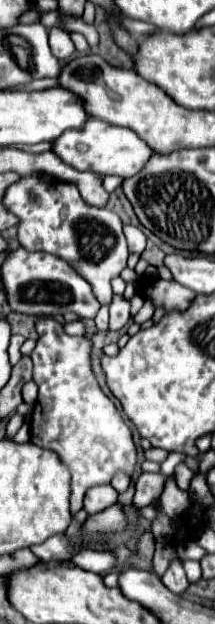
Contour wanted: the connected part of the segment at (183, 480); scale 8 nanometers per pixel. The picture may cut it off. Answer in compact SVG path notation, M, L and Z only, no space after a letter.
M185 462L175 468L175 480L177 480L177 486L179 486L179 488L187 490L191 478L193 478L193 472L191 472L191 468L189 468Z

